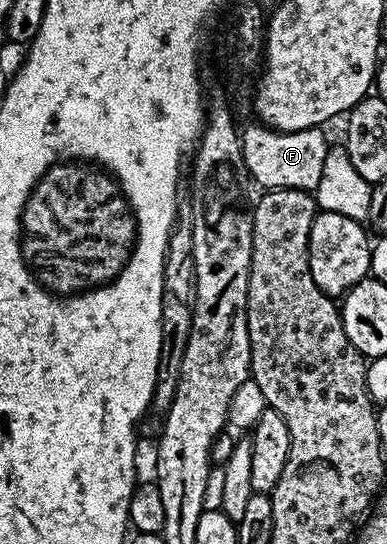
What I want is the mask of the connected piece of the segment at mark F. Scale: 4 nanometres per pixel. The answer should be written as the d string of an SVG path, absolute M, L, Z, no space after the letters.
M258 122L243 127L242 157L247 175L260 185L261 189L294 188L309 192L317 191L323 177L324 158L330 149L325 132L321 127L304 131L278 132Z

